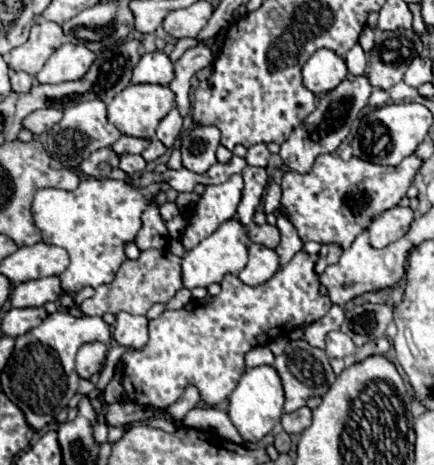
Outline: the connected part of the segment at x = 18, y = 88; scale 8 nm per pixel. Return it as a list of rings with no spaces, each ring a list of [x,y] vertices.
[[[10,72],[10,80],[12,80],[12,90],[14,92],[28,92],[28,88],[32,88],[34,76],[30,76],[28,72]]]

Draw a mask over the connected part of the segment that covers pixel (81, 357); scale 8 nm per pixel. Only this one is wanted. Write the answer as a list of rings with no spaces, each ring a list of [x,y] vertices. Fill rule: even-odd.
[[[102,342],[84,344],[76,356],[76,372],[82,378],[90,378],[92,374],[100,372],[104,366],[104,360],[106,360],[106,352],[108,352],[108,348]]]

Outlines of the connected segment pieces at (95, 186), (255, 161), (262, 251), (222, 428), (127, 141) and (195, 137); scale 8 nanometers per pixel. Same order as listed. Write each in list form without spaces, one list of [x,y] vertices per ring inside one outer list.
[[[86,178],[72,192],[58,188],[40,188],[34,194],[32,218],[46,244],[56,244],[70,254],[70,266],[60,274],[62,290],[76,294],[86,286],[98,288],[114,280],[116,270],[126,260],[124,244],[134,242],[142,228],[142,212],[156,200],[160,182],[136,188],[126,180]]]
[[[256,144],[248,150],[248,156],[246,156],[246,162],[250,166],[258,166],[258,168],[266,168],[268,162],[270,162],[270,152],[264,144]]]
[[[250,244],[248,246],[248,264],[244,270],[238,272],[238,278],[248,286],[264,284],[264,280],[272,278],[278,272],[278,254],[270,248],[264,248],[262,244]]]
[[[192,408],[192,412],[188,412],[188,416],[184,418],[184,424],[190,428],[214,428],[220,436],[236,442],[236,444],[244,444],[242,436],[236,432],[232,420],[228,418],[228,414],[224,410],[218,408]]]
[[[122,136],[112,148],[116,154],[142,154],[148,148],[148,140],[144,138],[134,138],[134,136]]]
[[[200,126],[182,140],[182,166],[196,174],[204,174],[212,164],[216,164],[218,144],[220,130],[216,126]]]

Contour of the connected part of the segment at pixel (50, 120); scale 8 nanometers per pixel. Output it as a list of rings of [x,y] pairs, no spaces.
[[[44,108],[44,110],[36,110],[32,112],[26,120],[24,120],[24,128],[32,130],[34,134],[42,134],[42,132],[50,132],[52,126],[62,118],[62,112],[56,108]]]

